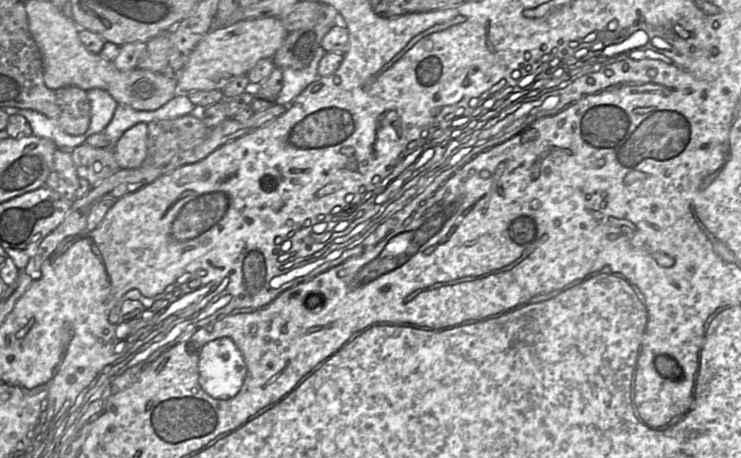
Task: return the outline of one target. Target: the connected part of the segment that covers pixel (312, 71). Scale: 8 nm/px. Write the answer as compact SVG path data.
M320 46L311 62L302 69L285 68L283 70L283 86L276 96L276 104L288 106L311 83L318 78L318 65L327 52Z

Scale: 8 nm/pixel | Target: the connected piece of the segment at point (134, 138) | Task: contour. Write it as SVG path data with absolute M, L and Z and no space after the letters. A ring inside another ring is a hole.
M138 123L126 130L114 147L120 169L135 169L142 165L147 155L148 125Z

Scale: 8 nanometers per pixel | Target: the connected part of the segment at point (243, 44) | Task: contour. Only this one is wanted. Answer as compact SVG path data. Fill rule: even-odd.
M279 17L246 19L229 26L213 27L195 46L187 62L177 75L178 93L200 90L222 90L234 77L247 74L263 58L272 58L288 35Z

